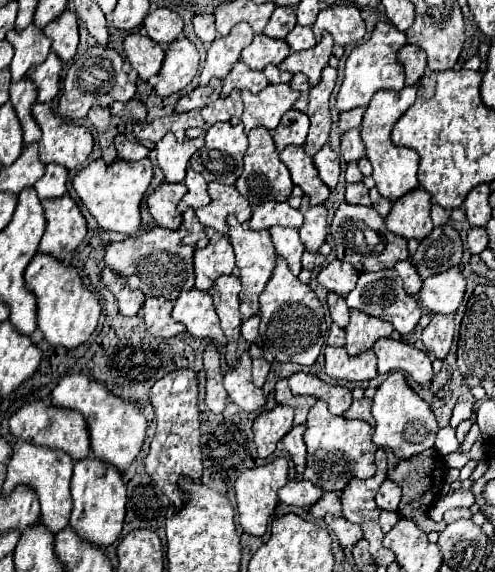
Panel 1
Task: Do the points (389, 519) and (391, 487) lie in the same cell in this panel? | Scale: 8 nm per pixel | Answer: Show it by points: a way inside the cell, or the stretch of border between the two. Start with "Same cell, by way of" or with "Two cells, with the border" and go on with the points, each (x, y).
Two cells, with the border (380, 509), (398, 511)

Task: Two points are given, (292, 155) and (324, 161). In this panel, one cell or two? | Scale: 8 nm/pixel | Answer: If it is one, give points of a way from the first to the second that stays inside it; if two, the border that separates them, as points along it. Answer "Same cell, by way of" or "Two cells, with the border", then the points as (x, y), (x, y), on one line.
Two cells, with the border (313, 157), (319, 178), (332, 191)

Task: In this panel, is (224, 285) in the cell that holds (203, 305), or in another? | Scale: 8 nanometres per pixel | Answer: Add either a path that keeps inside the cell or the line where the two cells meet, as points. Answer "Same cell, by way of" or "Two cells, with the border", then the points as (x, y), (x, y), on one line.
Two cells, with the border (209, 291), (209, 294), (213, 297), (221, 330), (226, 338), (226, 345), (224, 345)

